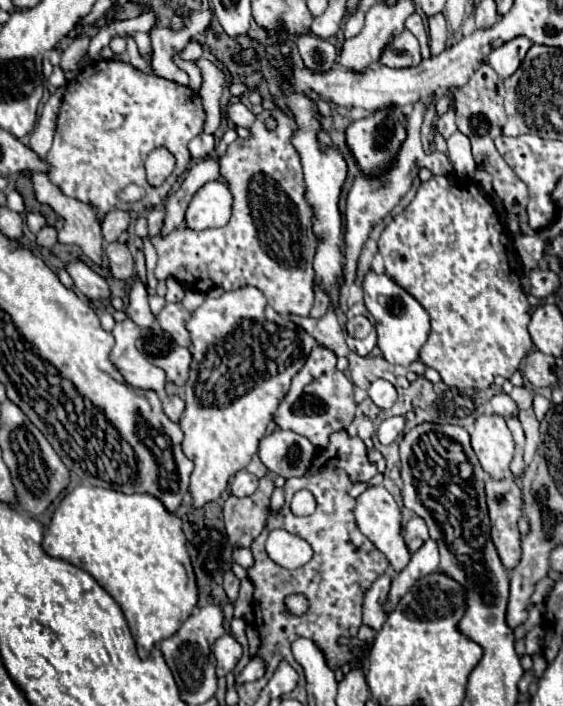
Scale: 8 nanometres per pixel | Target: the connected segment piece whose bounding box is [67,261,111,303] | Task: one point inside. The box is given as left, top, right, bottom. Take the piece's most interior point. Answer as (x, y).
(94, 287)

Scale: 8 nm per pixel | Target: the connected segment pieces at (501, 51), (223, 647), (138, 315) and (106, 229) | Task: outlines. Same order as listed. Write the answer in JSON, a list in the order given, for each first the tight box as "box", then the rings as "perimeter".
[{"box":[487,35,531,79],"perimeter":[[[519,35],[517,39],[511,39],[509,43],[503,43],[501,47],[493,49],[487,57],[487,63],[497,71],[499,77],[505,79],[517,71],[525,53],[529,51],[529,47],[531,47],[531,41],[525,39],[523,35]]]},{"box":[211,633,243,677],"perimeter":[[[229,633],[223,635],[221,639],[217,639],[211,649],[213,649],[213,655],[217,659],[217,677],[225,677],[237,665],[237,661],[243,655],[241,645]]]},{"box":[127,281,155,329],"perimeter":[[[139,281],[131,287],[127,317],[131,321],[135,321],[141,329],[147,329],[147,327],[151,327],[155,323],[155,317],[153,317],[153,313],[149,309],[149,303],[147,303],[147,289]]]},{"box":[101,211,131,243],"perimeter":[[[111,211],[111,213],[107,213],[107,217],[101,223],[101,231],[103,231],[105,241],[109,241],[109,243],[117,241],[119,235],[123,231],[127,231],[129,221],[131,221],[131,215],[127,211]]]}]

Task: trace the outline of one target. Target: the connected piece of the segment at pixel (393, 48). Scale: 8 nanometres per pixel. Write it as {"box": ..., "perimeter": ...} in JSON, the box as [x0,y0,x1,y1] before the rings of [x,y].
{"box":[379,31,421,69],"perimeter":[[[403,31],[397,35],[387,49],[383,51],[379,63],[391,67],[391,69],[405,69],[405,67],[415,67],[421,63],[421,51],[419,51],[419,41],[415,39],[413,33]]]}

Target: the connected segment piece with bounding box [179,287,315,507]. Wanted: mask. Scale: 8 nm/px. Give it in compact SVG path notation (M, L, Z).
M241 287L237 291L225 291L221 297L205 297L203 305L193 311L187 323L191 333L191 371L185 383L185 411L179 427L185 433L183 453L195 463L191 473L193 505L203 507L207 501L219 499L229 485L229 479L247 467L257 453L257 445L265 435L269 421L273 419L281 399L287 395L291 379L301 371L305 359L315 347L315 339L299 329L293 321L283 319L273 307L269 307L265 295L257 287Z

